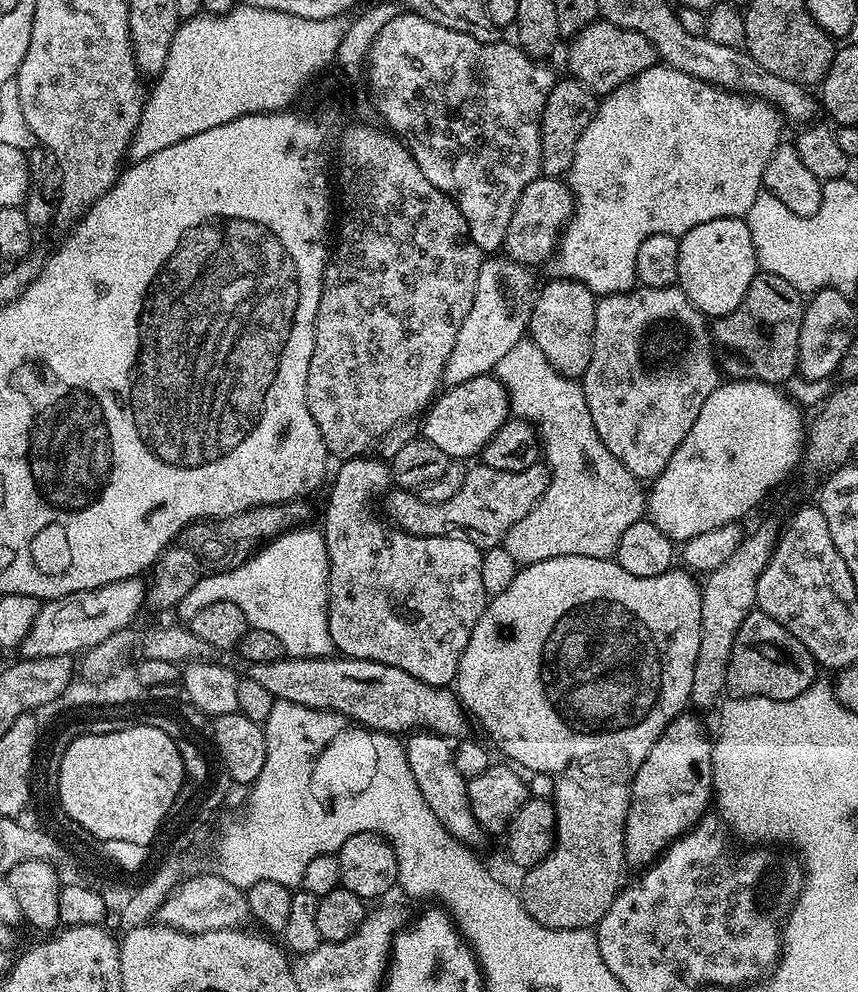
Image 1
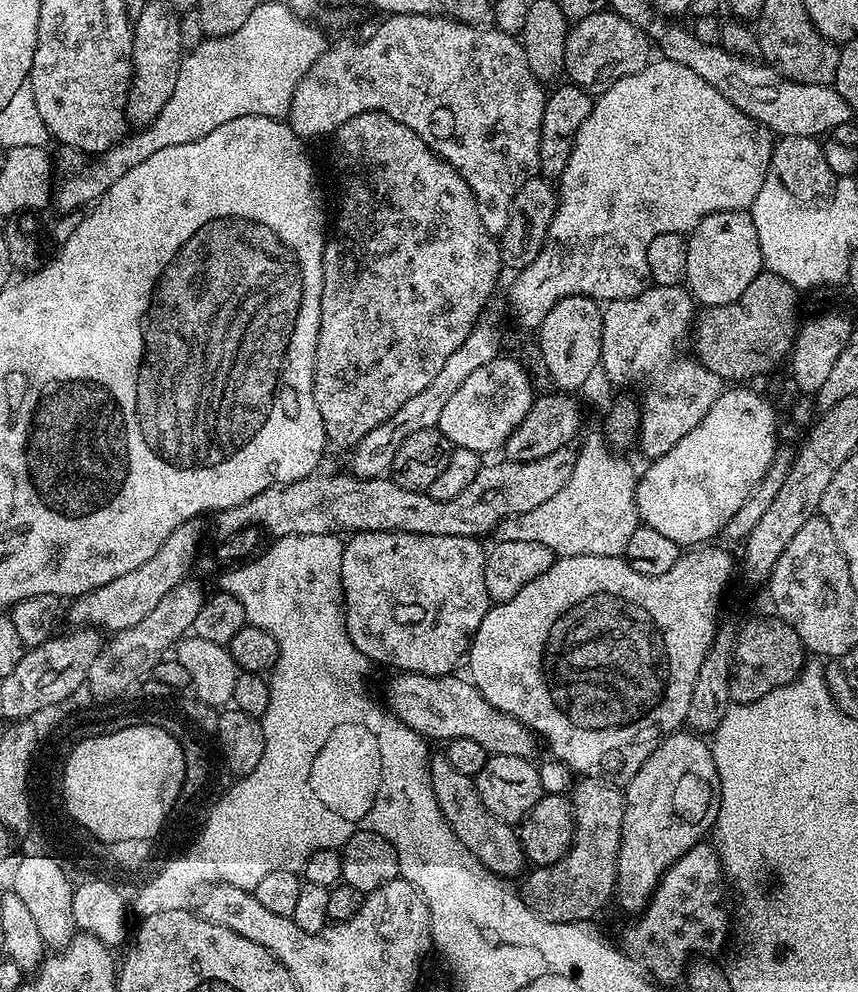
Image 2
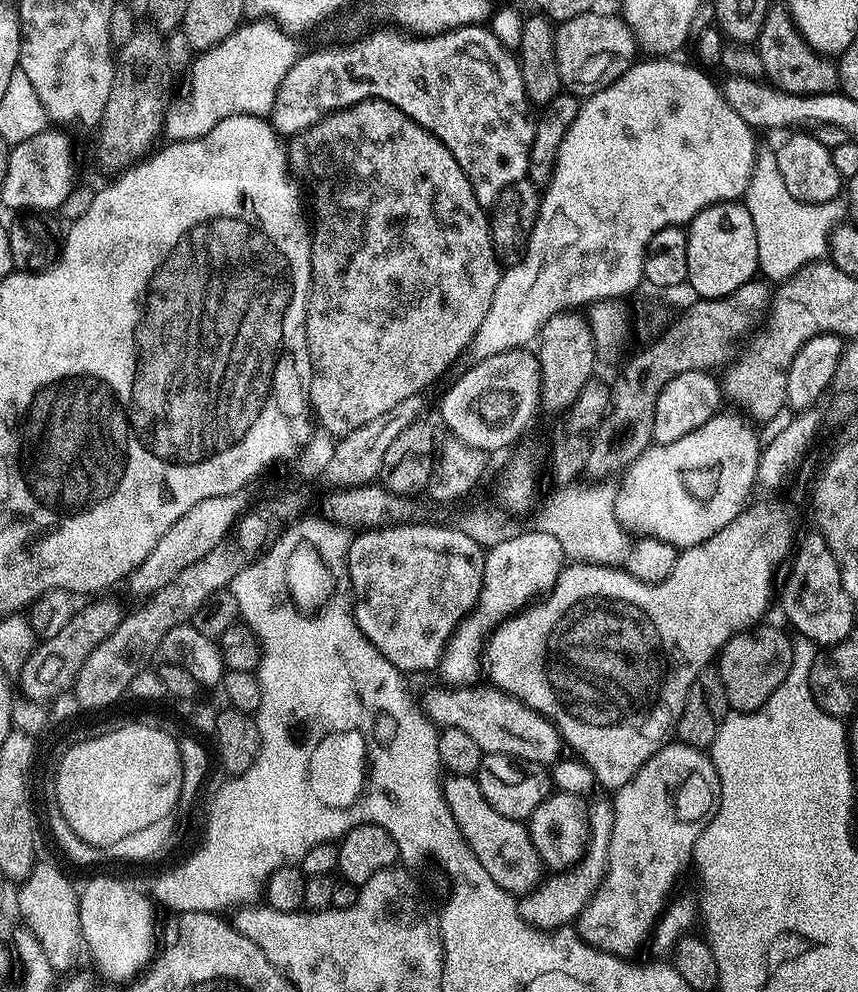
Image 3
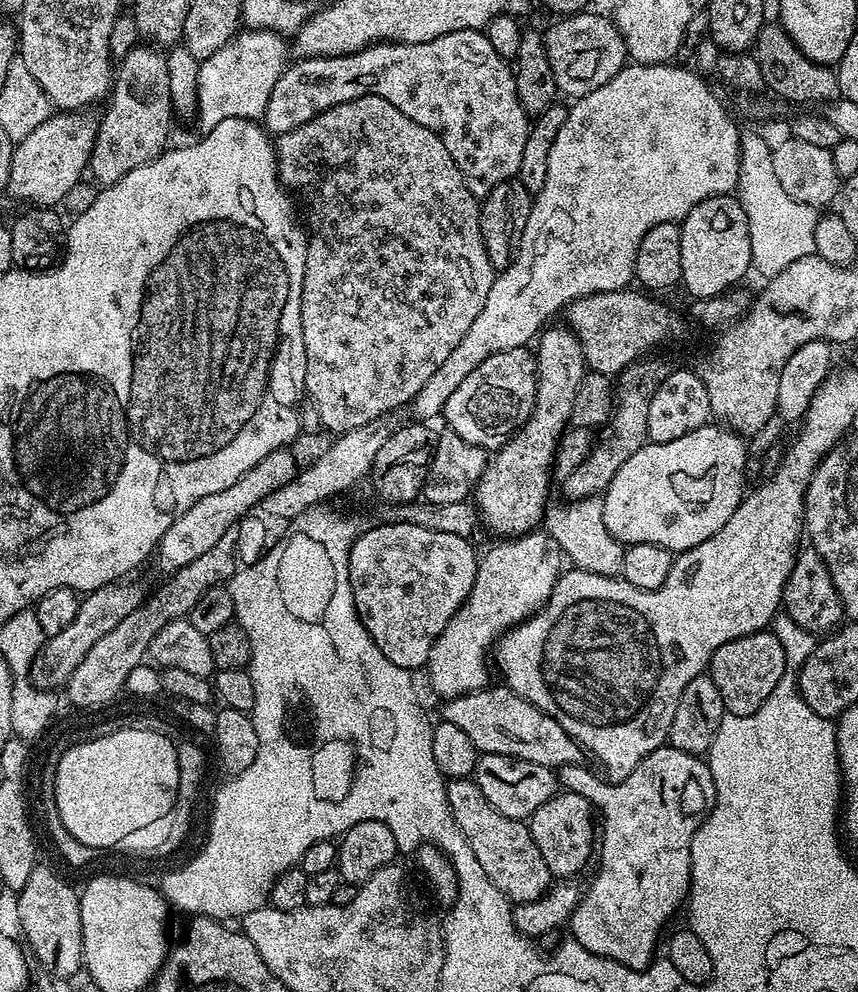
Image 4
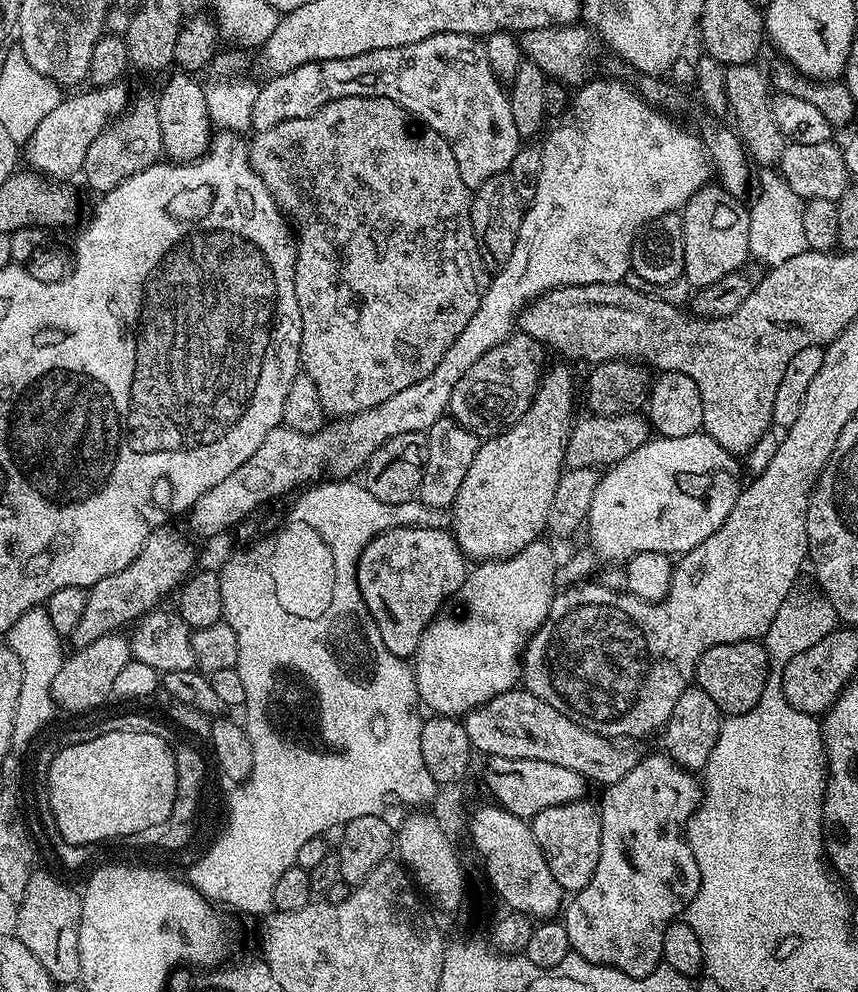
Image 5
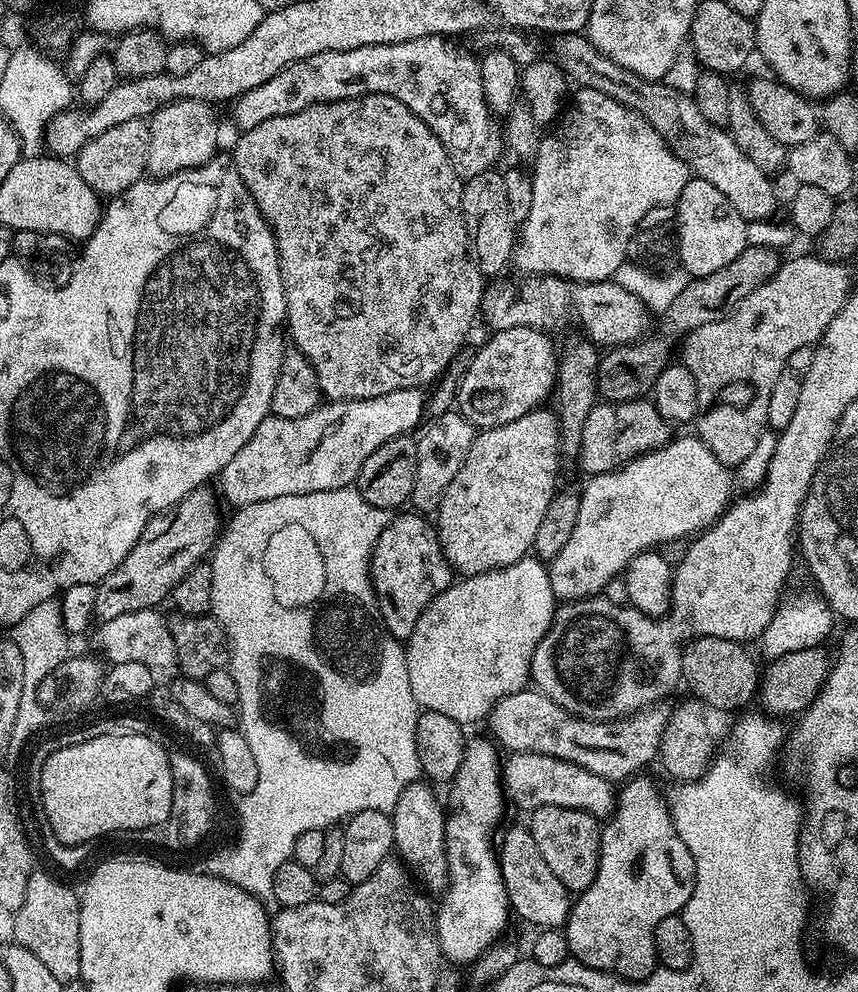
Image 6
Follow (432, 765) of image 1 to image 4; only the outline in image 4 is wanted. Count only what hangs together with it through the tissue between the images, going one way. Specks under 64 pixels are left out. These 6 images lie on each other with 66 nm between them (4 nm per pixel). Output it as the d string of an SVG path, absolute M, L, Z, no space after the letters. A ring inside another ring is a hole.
M452 778L447 781L446 787L450 810L466 842L470 842L474 858L478 858L482 870L486 870L486 878L490 878L490 882L494 882L494 886L498 886L498 890L502 890L502 894L508 897L509 901L516 904L534 902L552 887L552 871L542 859L538 846L534 846L532 832L525 821L498 814L498 810L494 810L494 806L486 802L482 790L478 790L475 779Z

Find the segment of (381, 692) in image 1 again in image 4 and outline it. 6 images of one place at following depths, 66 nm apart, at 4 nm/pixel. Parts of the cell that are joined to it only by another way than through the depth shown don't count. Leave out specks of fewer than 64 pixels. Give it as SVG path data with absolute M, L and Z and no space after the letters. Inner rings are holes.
M489 686L465 696L445 699L443 719L454 722L474 742L477 753L489 752L499 756L512 756L516 760L538 762L538 766L558 770L563 764L579 764L582 749L576 740L553 716L548 716L538 706L526 702L507 686Z

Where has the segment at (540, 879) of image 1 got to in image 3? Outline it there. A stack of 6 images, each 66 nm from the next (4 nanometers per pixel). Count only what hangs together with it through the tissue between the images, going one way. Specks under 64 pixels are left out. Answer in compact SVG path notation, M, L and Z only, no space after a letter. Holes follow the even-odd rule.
M611 799L591 801L588 804L588 847L585 848L584 855L569 868L545 875L535 888L519 897L520 913L525 922L555 930L571 925L578 919L604 881L608 869L610 834L614 834L614 810Z

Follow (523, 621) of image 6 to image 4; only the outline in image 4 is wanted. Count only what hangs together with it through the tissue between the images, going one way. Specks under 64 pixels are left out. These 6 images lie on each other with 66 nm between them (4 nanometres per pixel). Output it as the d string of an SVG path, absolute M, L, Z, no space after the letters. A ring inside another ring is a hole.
M533 530L522 536L496 542L485 556L483 553L479 557L476 565L476 581L470 590L468 601L456 611L454 618L450 618L446 630L442 630L442 634L430 650L426 673L428 672L428 680L440 698L465 696L467 692L478 692L482 688L489 687L488 664L490 668L490 653L494 645L504 633L522 621L529 620L534 613L544 607L554 586L560 581L562 575L560 560L562 561L562 553L558 542L544 530Z

